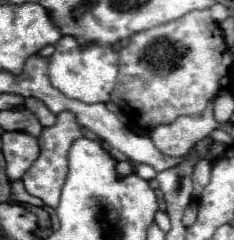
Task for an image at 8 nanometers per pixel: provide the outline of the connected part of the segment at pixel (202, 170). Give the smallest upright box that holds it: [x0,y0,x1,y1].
[193,159,211,199]

